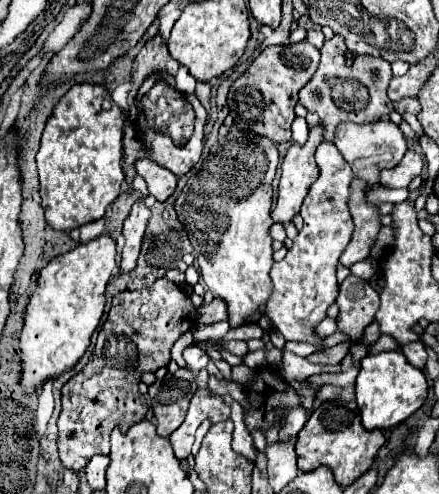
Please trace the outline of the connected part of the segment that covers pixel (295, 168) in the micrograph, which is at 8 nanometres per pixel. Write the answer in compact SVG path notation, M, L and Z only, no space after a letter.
M313 128L309 132L309 140L305 146L293 144L283 158L281 178L277 188L277 204L271 212L275 222L291 222L293 216L299 214L303 198L309 192L313 180L317 180L317 164L315 164L315 148L323 142L323 128Z

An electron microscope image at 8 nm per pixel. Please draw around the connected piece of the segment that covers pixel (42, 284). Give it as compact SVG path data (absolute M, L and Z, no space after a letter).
M101 234L85 244L79 244L75 250L61 254L53 258L41 272L37 280L37 290L33 292L27 312L25 312L25 326L19 336L19 348L21 348L21 364L23 364L23 378L21 386L25 392L33 392L39 384L43 384L49 378L57 378L61 372L75 366L75 362L83 356L83 352L89 346L91 334L97 330L103 308L105 308L105 286L109 278L119 270L117 266L117 242L109 234Z

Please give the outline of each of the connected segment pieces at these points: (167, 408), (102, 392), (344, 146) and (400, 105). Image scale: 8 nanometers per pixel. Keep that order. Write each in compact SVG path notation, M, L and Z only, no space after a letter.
M179 368L175 374L167 374L163 380L149 386L149 400L159 436L169 436L185 420L189 400L197 390L195 376L193 370Z
M159 278L151 288L127 290L127 292L117 294L113 298L113 306L109 310L107 322L99 330L95 352L93 352L91 360L61 390L63 392L63 410L61 410L59 422L57 422L59 424L57 446L59 446L61 464L65 468L79 472L87 466L87 462L95 454L109 454L109 434L111 434L111 430L115 426L119 426L119 428L131 426L131 424L145 418L149 408L147 408L147 402L145 402L143 394L137 388L139 374L155 372L157 368L167 366L169 360L171 360L171 356L169 356L171 346L175 344L175 340L183 332L187 332L191 328L195 318L197 318L197 312L191 304L189 296L185 294L185 290L181 286L177 286L175 282L167 280L167 278Z
M373 122L373 124L339 124L335 132L335 146L339 152L345 156L349 166L353 168L353 174L357 178L363 178L367 182L377 182L379 172L383 168L393 168L401 162L405 150L407 150L407 140L399 126L393 122Z
M403 98L399 102L395 102L395 110L399 114L405 114L405 112L411 112L411 114L419 114L421 108L419 108L419 102L415 98Z

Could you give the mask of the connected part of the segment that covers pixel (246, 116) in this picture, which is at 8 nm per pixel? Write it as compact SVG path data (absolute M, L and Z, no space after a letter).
M309 42L289 46L267 46L253 64L241 74L229 92L227 104L239 130L253 132L273 140L273 144L291 140L291 122L295 120L295 104L299 90L313 78L319 66L319 50Z

